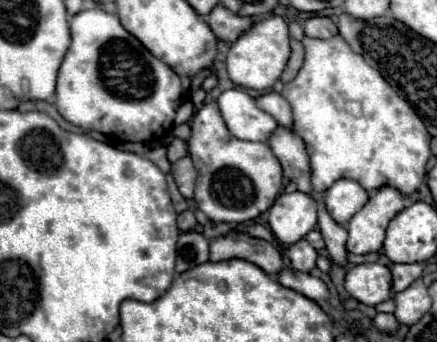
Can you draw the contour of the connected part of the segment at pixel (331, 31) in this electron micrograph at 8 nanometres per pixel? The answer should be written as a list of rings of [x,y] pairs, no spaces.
[[[311,17],[305,21],[305,35],[315,39],[329,39],[337,35],[337,25],[329,17]]]

